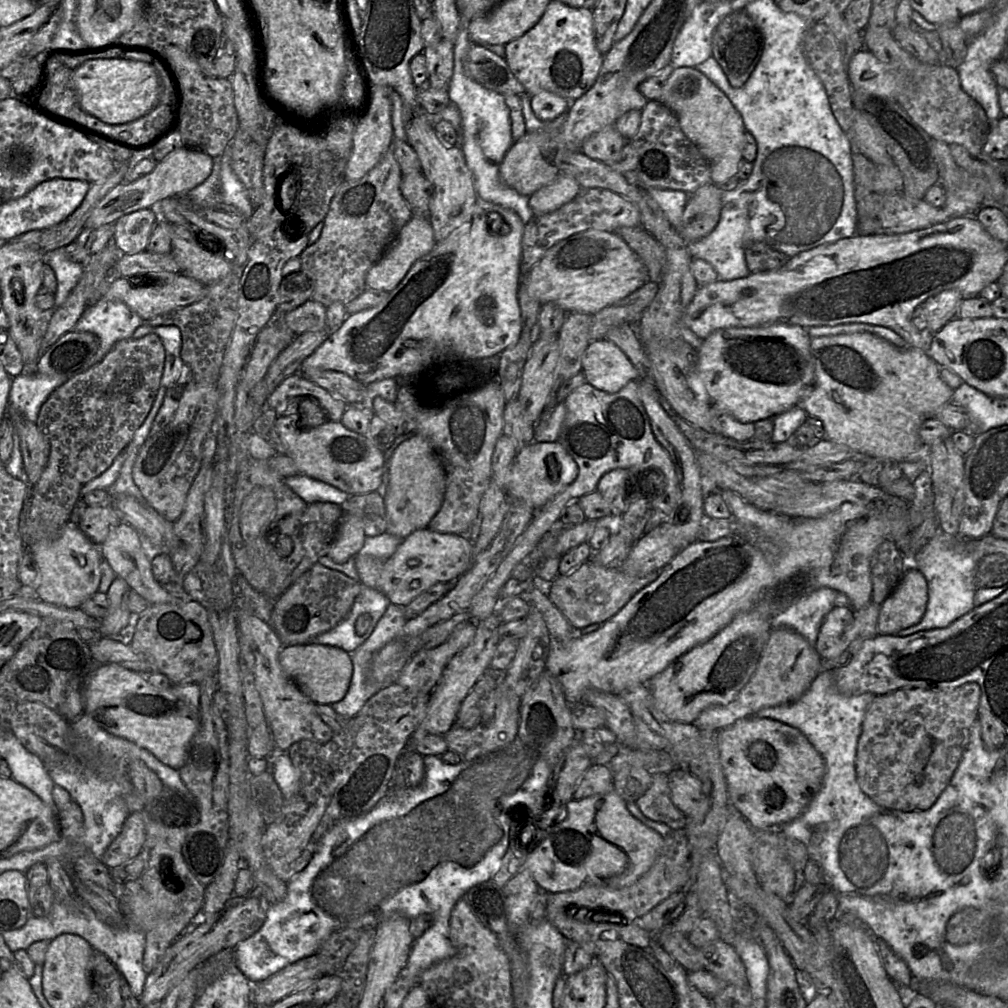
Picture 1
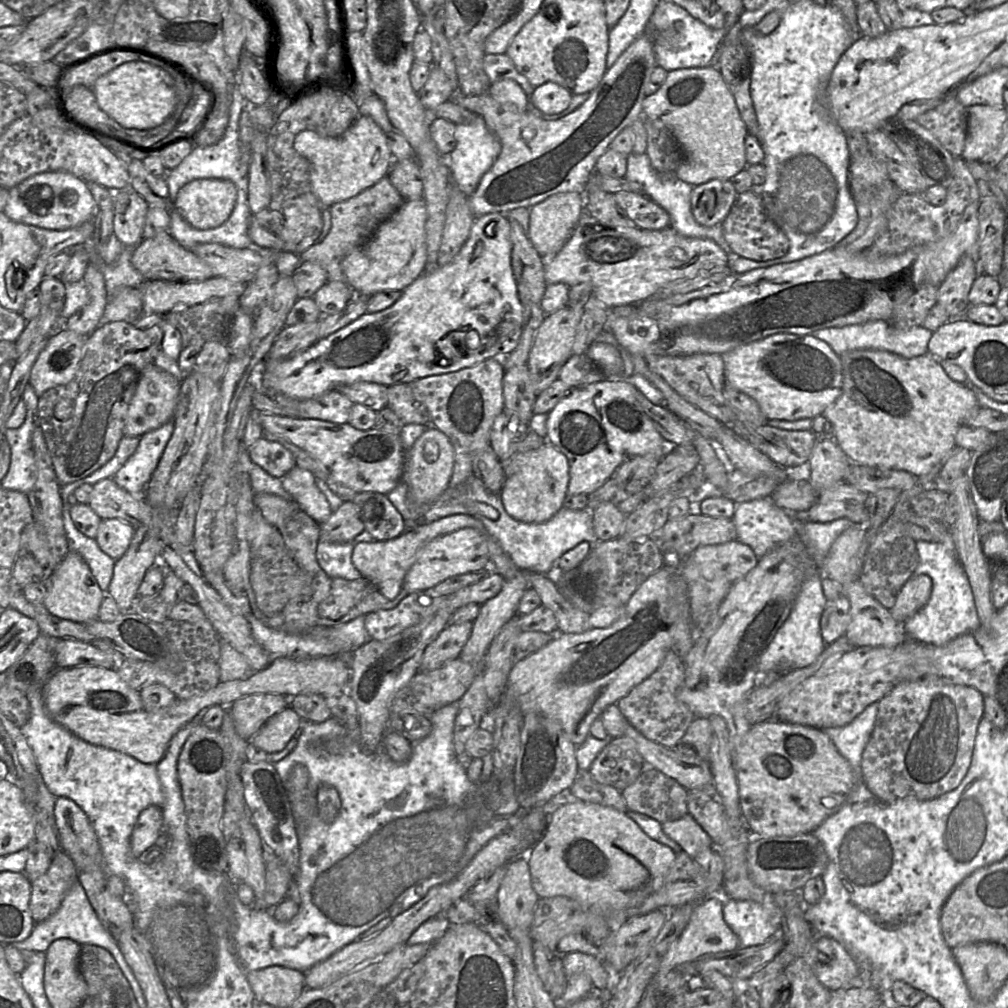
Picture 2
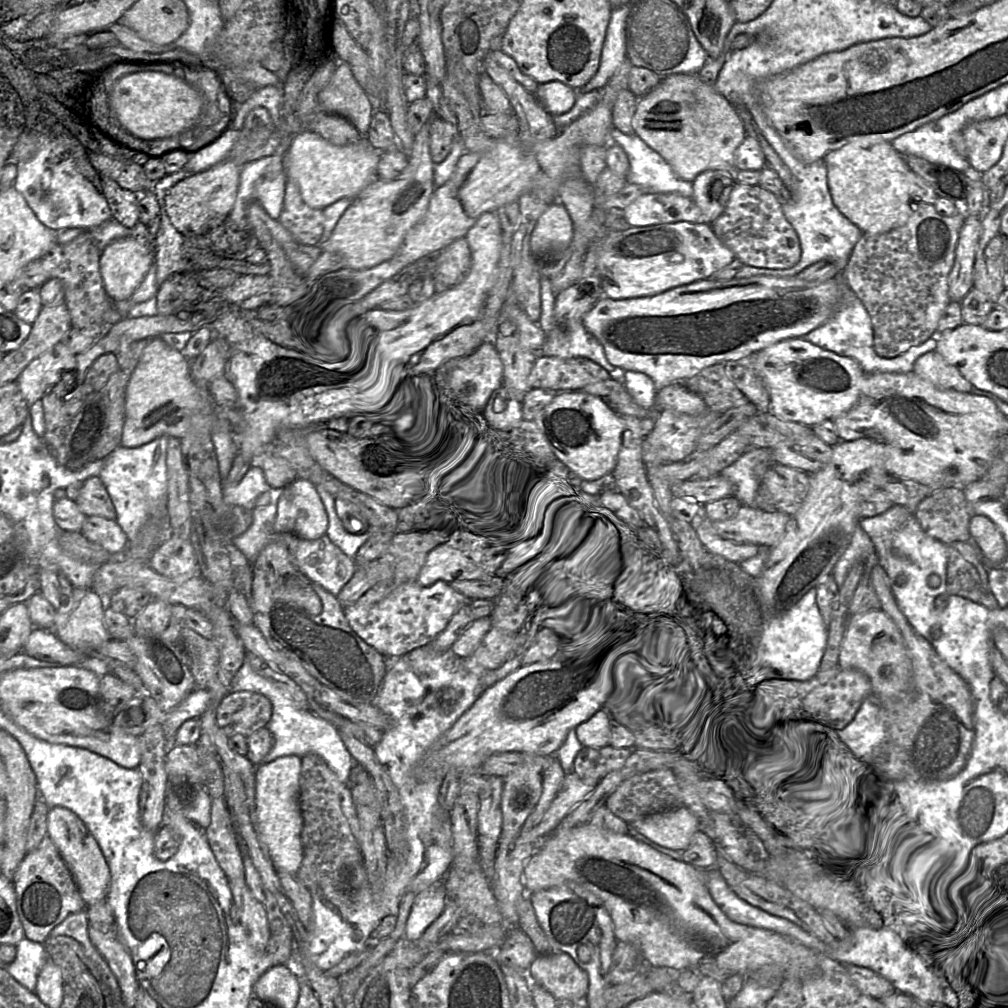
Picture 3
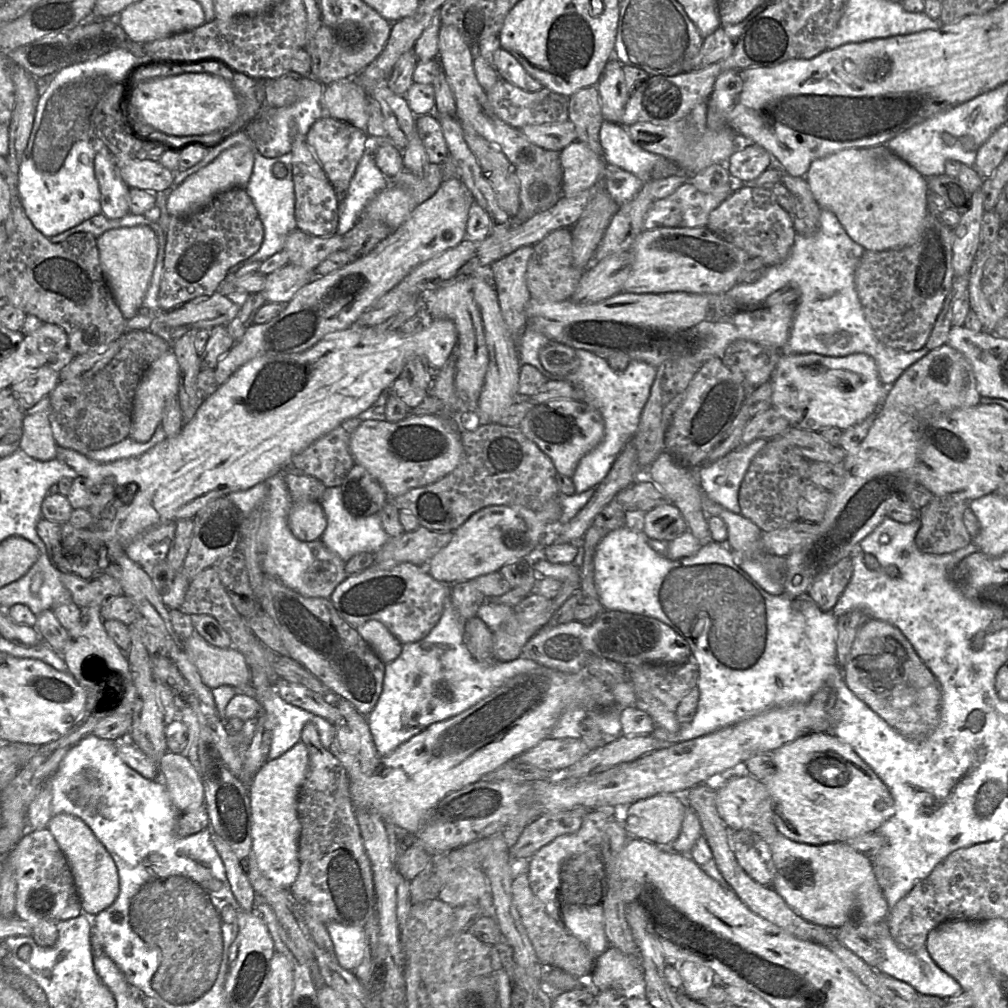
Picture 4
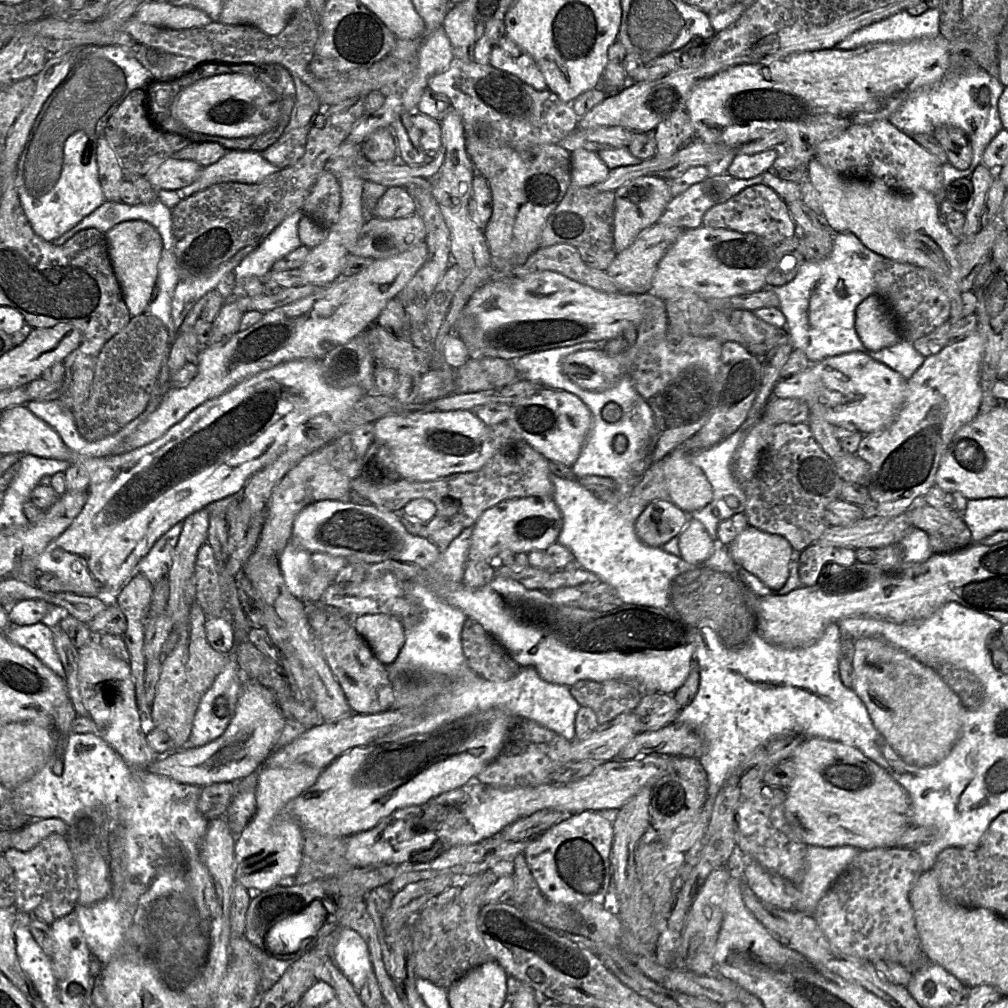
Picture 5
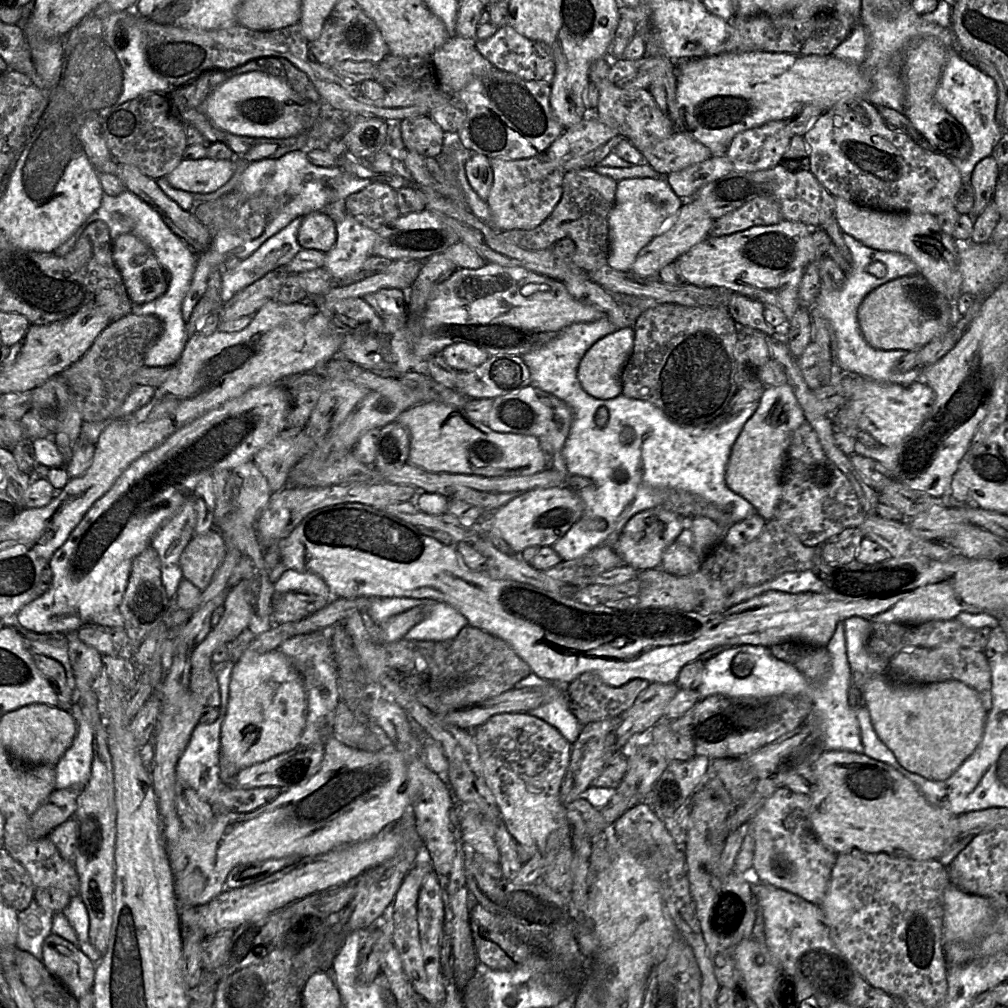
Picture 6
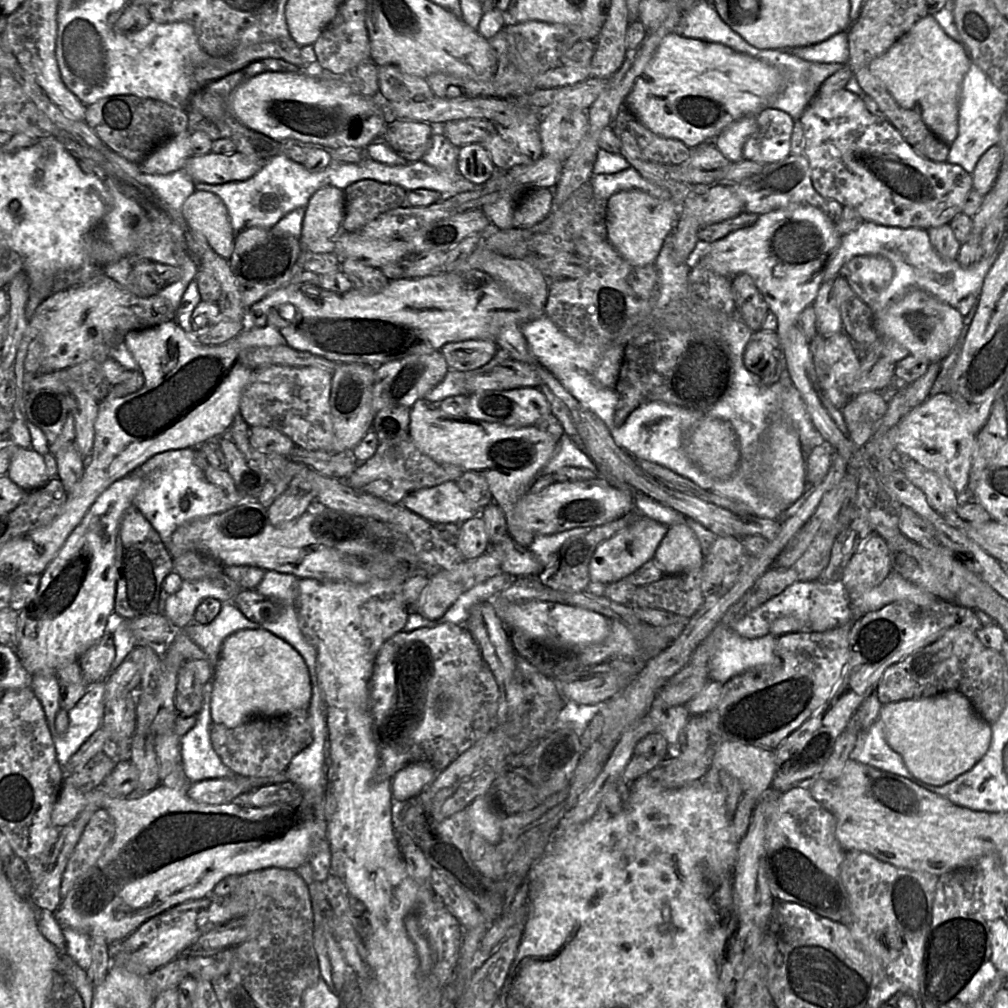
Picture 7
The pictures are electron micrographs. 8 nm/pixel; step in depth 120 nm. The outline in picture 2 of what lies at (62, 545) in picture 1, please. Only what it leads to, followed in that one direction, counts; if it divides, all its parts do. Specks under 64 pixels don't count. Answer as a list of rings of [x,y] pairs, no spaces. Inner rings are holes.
[[[69,550],[44,583],[47,595],[43,604],[51,614],[83,625],[98,618],[103,593],[88,564],[78,553]]]

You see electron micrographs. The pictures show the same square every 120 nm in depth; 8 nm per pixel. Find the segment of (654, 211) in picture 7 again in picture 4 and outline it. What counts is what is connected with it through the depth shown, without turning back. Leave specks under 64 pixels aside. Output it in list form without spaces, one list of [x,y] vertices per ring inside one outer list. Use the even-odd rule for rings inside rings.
[[[606,164],[604,187],[619,207],[632,200],[643,185],[644,182],[634,174]]]

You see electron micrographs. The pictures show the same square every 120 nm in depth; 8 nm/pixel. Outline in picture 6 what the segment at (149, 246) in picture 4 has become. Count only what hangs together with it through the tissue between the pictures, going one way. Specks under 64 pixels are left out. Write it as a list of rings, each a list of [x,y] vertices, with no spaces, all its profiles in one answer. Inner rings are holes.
[[[122,234],[115,239],[112,258],[132,303],[150,302],[168,289],[164,269],[155,254],[134,234]]]

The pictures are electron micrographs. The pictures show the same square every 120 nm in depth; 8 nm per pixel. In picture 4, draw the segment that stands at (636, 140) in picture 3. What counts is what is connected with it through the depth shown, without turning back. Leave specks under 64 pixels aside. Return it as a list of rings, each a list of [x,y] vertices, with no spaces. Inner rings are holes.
[[[604,121],[600,129],[603,159],[607,166],[615,166],[637,176],[646,182],[660,155],[653,154],[635,144],[628,134],[628,128]]]

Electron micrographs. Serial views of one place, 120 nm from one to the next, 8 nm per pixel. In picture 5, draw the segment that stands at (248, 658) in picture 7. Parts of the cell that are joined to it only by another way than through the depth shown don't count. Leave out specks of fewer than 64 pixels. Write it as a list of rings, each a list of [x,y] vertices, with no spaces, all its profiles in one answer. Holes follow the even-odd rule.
[[[243,679],[234,714],[220,738],[200,747],[168,752],[166,756],[151,763],[146,770],[199,787],[237,782],[255,772],[274,751],[286,720],[269,688],[256,680]]]

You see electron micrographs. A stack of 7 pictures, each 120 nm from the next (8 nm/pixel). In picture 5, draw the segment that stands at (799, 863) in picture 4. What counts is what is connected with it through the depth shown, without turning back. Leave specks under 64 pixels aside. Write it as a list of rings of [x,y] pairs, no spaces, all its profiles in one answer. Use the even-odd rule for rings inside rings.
[[[807,846],[807,868],[798,886],[801,898],[797,901],[796,911],[813,914],[818,902],[859,852],[851,846]]]

